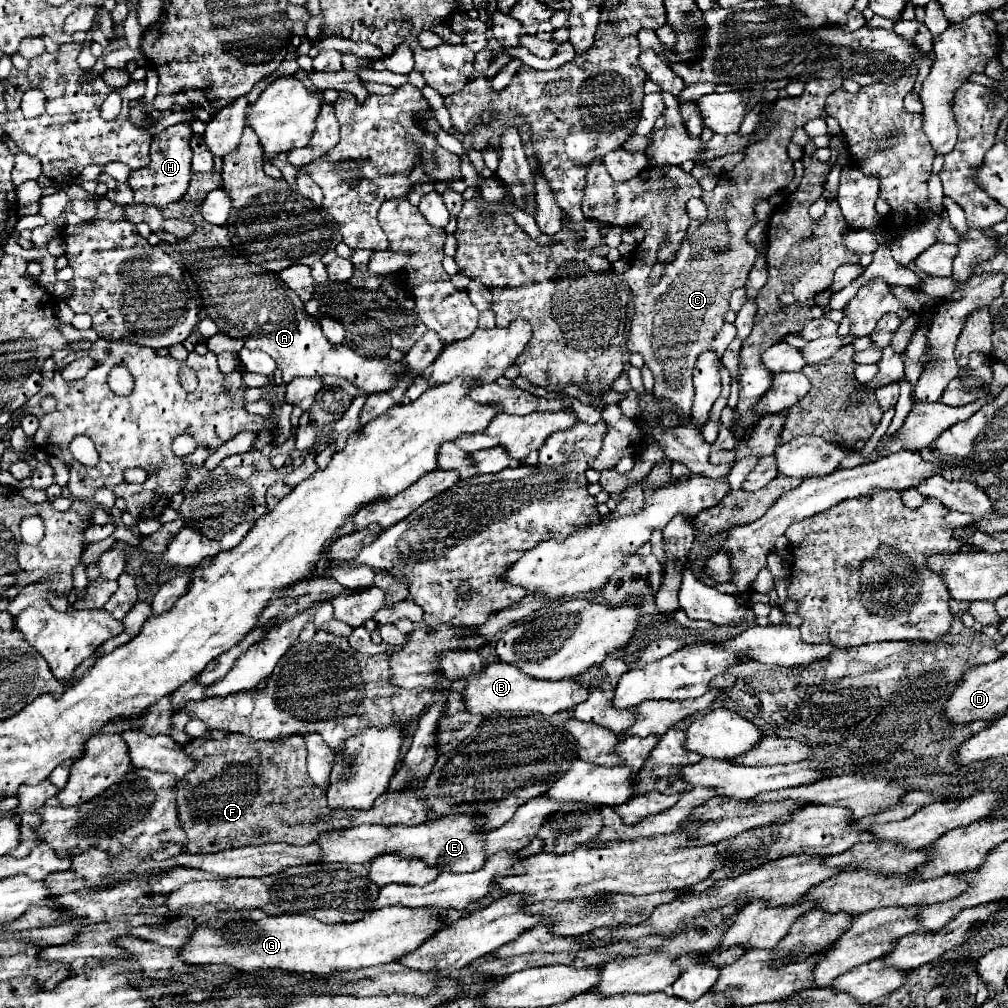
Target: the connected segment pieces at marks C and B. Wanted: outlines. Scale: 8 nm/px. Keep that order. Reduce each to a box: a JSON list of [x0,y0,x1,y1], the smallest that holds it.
[[627,76,843,416],[463,662,587,716]]

